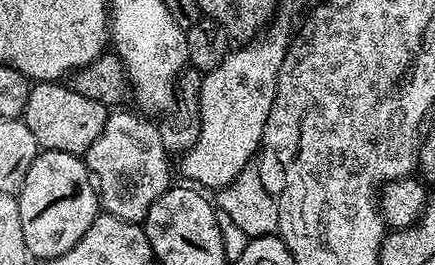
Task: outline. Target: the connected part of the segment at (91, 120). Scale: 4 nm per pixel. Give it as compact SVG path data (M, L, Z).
M58 81L56 83L34 82L30 86L23 118L27 129L31 129L31 134L35 136L38 148L84 156L85 150L93 144L95 137L103 133L109 116L110 112L98 99L83 97L83 93Z

